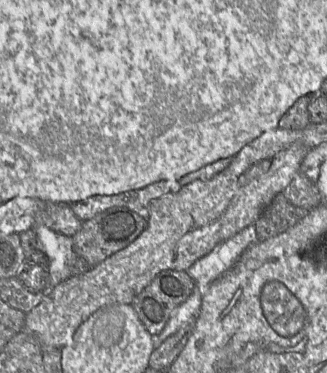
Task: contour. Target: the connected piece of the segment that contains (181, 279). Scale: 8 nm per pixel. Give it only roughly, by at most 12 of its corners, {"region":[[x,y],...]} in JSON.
{"region":[[165,270],[132,306],[155,338],[194,288]]}

